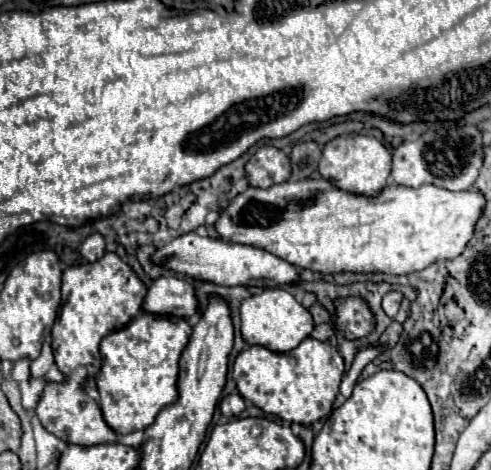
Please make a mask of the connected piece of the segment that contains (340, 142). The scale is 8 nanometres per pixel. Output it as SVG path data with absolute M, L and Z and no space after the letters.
M344 134L344 136L338 136L324 144L318 170L326 180L332 180L332 184L336 184L340 190L360 192L364 196L376 196L380 192L380 188L384 188L388 182L390 166L392 166L390 146L382 144L374 136Z

